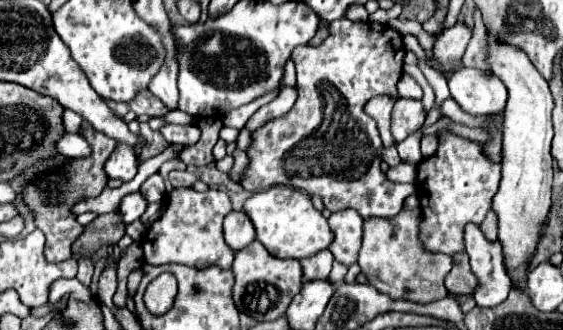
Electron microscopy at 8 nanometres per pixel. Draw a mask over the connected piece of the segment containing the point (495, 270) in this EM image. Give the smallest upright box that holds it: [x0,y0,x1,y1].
[464,223,512,307]

